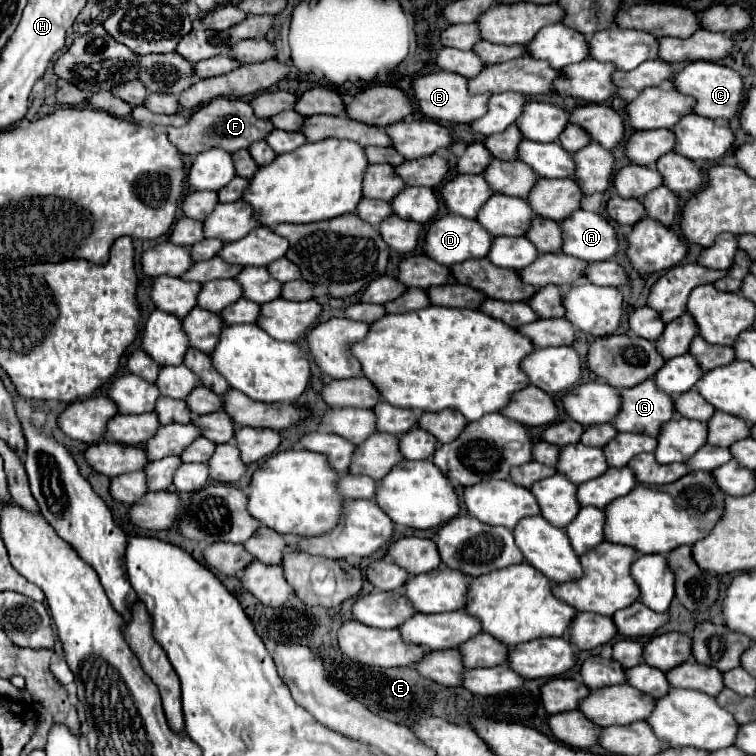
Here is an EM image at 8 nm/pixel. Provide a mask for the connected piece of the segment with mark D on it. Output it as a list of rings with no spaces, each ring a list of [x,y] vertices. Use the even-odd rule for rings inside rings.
[[[446,214],[432,222],[424,250],[436,262],[454,266],[470,258],[486,258],[494,236],[476,220]]]

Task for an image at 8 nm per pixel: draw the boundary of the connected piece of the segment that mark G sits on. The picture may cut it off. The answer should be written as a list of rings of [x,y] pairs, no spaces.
[[[654,378],[622,390],[622,410],[612,422],[618,432],[642,432],[658,436],[662,424],[672,420],[676,414],[674,400],[662,392]]]

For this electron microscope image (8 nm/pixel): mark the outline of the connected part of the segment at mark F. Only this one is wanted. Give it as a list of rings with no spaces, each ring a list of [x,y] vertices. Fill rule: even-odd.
[[[216,98],[214,102],[198,108],[198,112],[192,116],[192,120],[186,126],[168,128],[168,138],[174,142],[174,146],[186,154],[196,156],[210,148],[224,148],[230,152],[236,152],[240,148],[248,148],[258,140],[264,140],[274,126],[266,118],[256,118],[252,106],[242,100],[230,100],[230,98]]]

